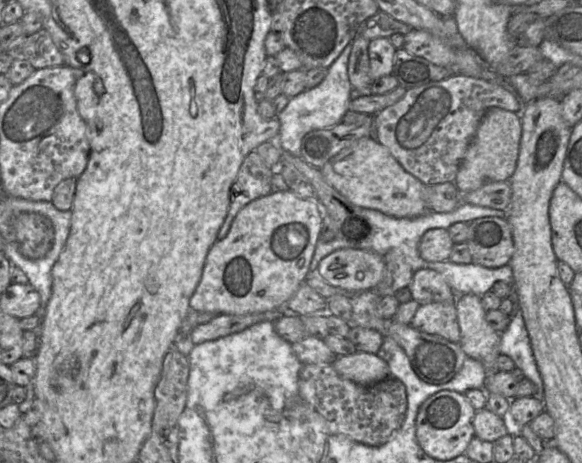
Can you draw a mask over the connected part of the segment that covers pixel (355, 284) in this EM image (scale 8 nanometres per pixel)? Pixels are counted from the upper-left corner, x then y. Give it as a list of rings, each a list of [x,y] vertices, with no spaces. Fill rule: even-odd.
[[[343,248],[325,256],[316,273],[330,285],[356,294],[374,289],[384,268],[384,257],[374,251]]]

